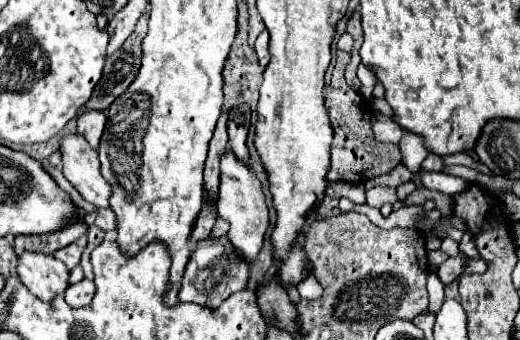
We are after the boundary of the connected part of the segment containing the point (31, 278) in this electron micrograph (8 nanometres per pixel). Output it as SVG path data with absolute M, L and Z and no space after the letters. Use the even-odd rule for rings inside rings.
M24 253L18 259L18 277L24 287L42 301L52 301L70 285L70 271L52 255Z

